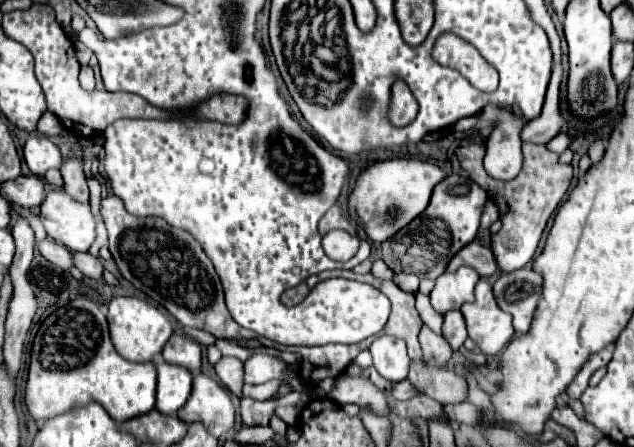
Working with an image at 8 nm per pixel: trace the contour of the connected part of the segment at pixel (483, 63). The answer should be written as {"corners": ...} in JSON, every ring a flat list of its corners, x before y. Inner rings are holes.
{"corners":[[437,42,431,52,433,60,459,70,475,88,491,93,497,88,499,74,481,54,437,54]]}

